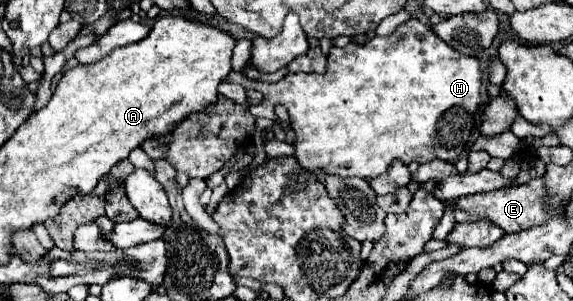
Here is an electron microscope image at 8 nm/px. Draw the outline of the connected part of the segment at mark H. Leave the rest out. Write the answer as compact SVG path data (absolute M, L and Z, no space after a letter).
M412 18L408 22L404 22L402 26L396 28L394 34L386 36L386 38L378 38L374 36L372 40L368 40L364 46L360 44L346 44L344 48L332 48L330 50L332 54L328 56L328 66L326 66L326 72L324 74L304 74L304 72L298 72L298 74L288 74L284 76L280 82L276 84L266 84L262 82L260 90L264 94L264 98L270 98L272 104L284 104L288 108L288 114L290 114L290 128L294 130L296 134L296 140L294 140L294 156L300 164L300 168L304 172L310 174L312 180L316 182L324 182L322 176L342 176L342 178L348 178L348 176L360 176L364 180L372 180L372 178L378 178L380 174L386 172L386 168L390 166L390 162L394 158L402 160L404 164L410 164L410 162L418 162L418 164L424 164L424 162L430 162L434 158L440 158L440 160L446 160L446 162L454 162L458 160L458 156L464 152L466 148L466 142L468 142L468 136L472 132L472 126L474 126L474 118L476 118L476 110L482 102L482 94L480 94L480 84L482 84L482 72L480 72L480 62L476 58L470 58L470 56L462 56L458 54L454 48L450 48L446 42L442 42L426 24L422 24L420 20Z

